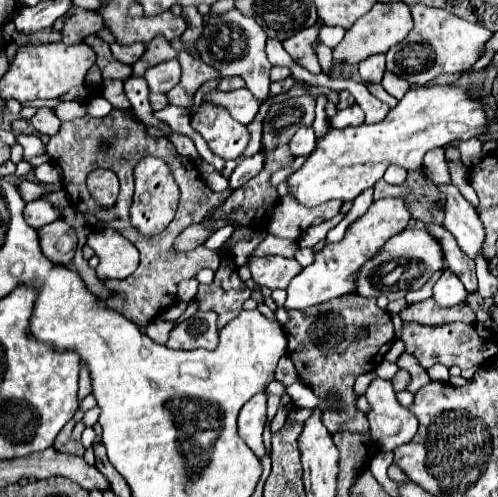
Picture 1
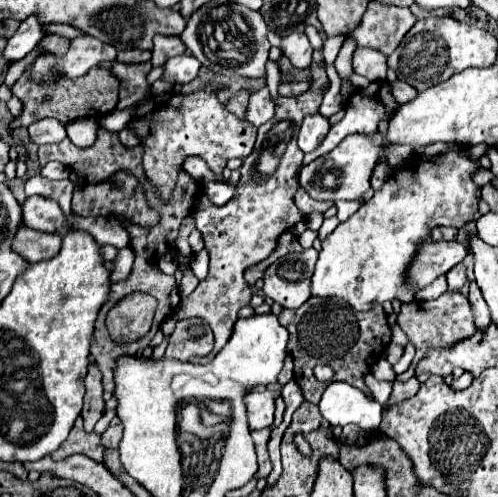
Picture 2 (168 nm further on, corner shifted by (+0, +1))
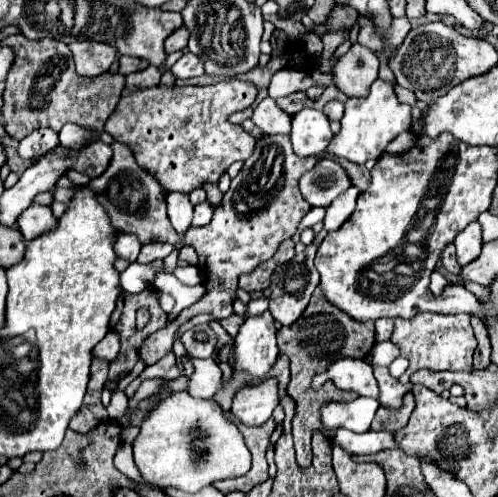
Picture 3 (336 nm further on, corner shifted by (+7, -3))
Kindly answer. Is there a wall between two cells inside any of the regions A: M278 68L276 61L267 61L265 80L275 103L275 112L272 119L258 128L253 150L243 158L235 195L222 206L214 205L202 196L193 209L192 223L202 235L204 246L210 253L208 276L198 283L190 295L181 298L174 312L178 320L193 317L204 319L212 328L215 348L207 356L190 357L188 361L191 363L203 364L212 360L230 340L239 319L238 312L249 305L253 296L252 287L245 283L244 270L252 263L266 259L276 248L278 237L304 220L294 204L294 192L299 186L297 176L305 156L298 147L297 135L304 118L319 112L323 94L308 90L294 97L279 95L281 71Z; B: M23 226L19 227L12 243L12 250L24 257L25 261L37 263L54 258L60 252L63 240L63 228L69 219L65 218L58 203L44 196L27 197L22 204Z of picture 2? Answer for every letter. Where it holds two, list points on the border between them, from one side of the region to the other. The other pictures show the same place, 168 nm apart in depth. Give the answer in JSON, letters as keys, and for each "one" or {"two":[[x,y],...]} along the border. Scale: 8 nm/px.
{"A":"one","B":{"two":[[23,226],[29,226],[46,232],[61,231]]}}

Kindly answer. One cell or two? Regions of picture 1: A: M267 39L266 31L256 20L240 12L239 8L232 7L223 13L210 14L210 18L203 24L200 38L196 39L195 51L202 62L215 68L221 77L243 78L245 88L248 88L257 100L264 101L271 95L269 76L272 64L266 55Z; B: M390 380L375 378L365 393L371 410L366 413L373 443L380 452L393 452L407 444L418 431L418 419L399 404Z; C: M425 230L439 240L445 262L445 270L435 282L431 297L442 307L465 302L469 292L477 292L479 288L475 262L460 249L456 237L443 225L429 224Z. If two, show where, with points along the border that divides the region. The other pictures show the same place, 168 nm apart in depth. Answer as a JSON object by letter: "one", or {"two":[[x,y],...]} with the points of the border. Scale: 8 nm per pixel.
{"A":"one","B":"one","C":{"two":[[445,269],[449,269],[468,292]]}}

